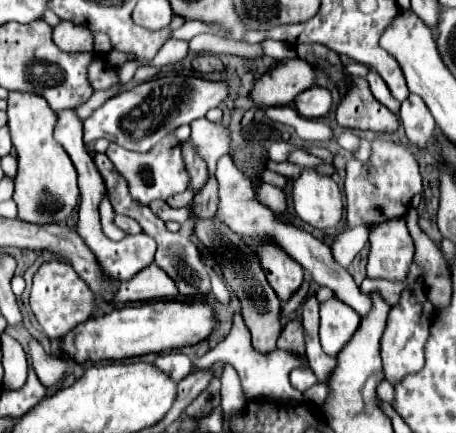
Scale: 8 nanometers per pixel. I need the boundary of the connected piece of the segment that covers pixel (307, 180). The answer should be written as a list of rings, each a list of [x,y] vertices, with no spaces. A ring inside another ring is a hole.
[[[307,168],[293,182],[293,204],[297,216],[311,228],[323,232],[341,222],[343,196],[331,178],[315,174]]]

